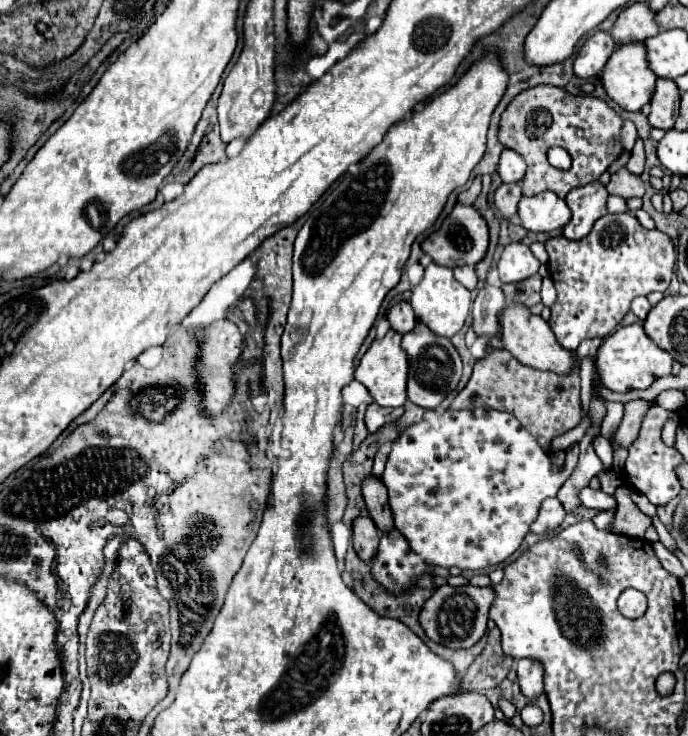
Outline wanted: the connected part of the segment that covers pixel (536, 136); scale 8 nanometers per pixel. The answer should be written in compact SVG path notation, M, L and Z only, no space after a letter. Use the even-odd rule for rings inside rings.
M540 84L520 92L508 104L500 118L498 140L504 148L518 152L528 164L528 172L522 180L524 196L552 190L560 198L566 198L572 188L598 180L622 154L620 128L622 118L604 100L594 96L574 96L564 88ZM552 146L562 146L568 150L572 156L570 170L558 170L548 164L546 150Z

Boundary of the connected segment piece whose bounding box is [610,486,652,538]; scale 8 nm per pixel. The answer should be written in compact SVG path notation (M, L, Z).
M620 486L616 490L616 502L618 502L618 512L610 524L610 530L630 538L644 538L644 532L648 526L652 526L652 520L636 508L636 504L630 500L626 492L626 486Z

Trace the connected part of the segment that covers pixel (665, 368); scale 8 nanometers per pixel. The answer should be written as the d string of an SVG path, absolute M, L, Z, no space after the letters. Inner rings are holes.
M642 324L620 326L614 334L610 334L602 346L598 348L596 370L600 374L602 384L612 392L628 392L634 388L648 388L656 378L668 376L672 370L672 356L656 346L648 334L644 332Z

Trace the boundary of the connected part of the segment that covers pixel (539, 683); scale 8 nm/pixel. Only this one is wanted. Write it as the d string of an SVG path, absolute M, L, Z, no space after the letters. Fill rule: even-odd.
M532 658L518 660L518 684L526 698L536 698L544 690L544 666Z

